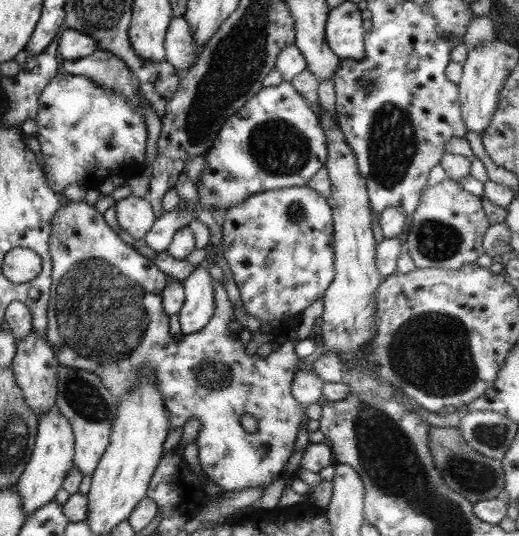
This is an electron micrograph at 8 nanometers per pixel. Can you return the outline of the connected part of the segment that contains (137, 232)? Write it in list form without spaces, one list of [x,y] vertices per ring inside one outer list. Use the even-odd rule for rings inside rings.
[[[128,196],[113,203],[114,224],[135,240],[142,239],[150,231],[155,220],[150,204],[145,198]]]

